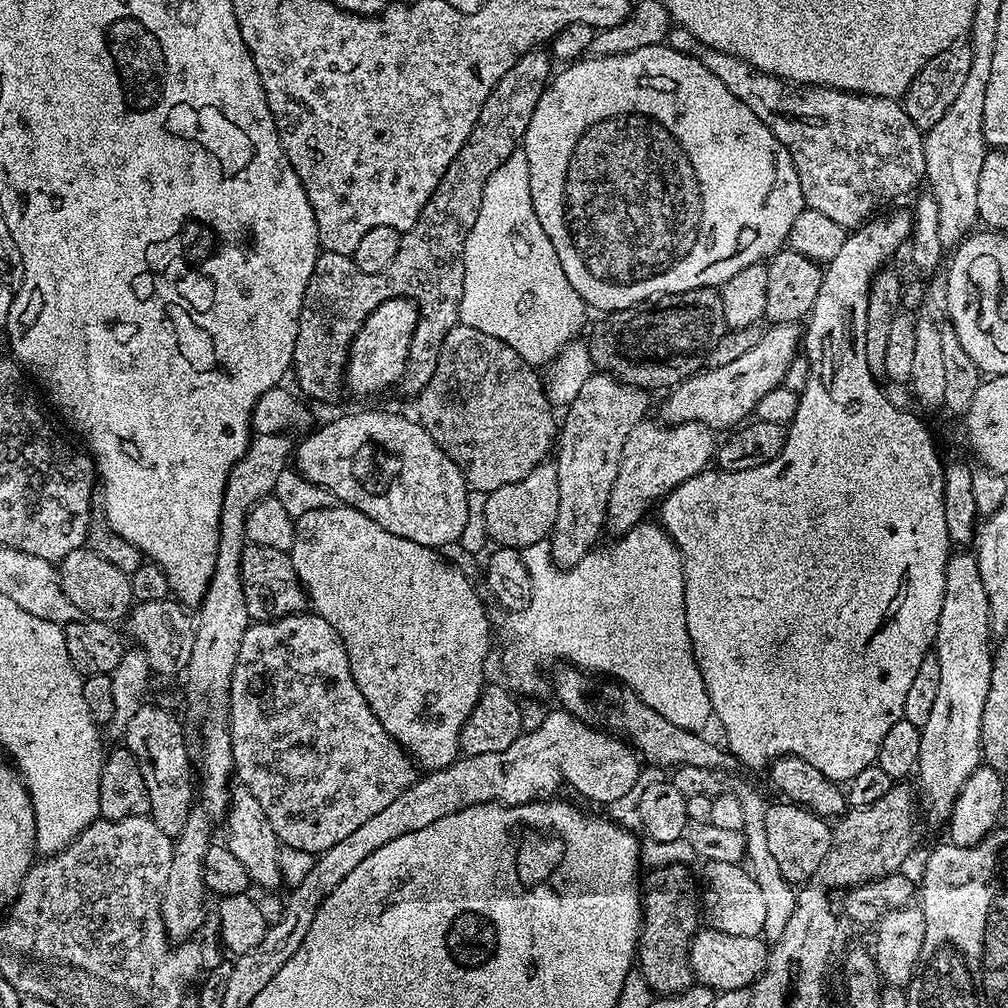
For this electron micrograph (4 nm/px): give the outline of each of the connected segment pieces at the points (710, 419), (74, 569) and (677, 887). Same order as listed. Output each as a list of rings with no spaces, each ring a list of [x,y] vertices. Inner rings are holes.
[[[799,323],[765,327],[757,344],[748,353],[741,354],[736,361],[717,368],[705,367],[671,389],[665,395],[668,397],[660,408],[659,419],[669,426],[704,424],[710,430],[732,430],[743,425],[755,413],[756,404],[762,402],[762,397],[783,385],[786,370],[789,369],[791,360],[798,355],[801,344],[802,328]]]
[[[86,546],[66,554],[66,558],[58,562],[58,577],[62,594],[66,594],[69,602],[80,611],[81,617],[115,625],[116,620],[123,621],[134,607],[129,573],[98,558],[98,554]]]
[[[664,866],[654,871],[644,884],[641,928],[636,945],[638,971],[646,978],[653,993],[661,997],[675,996],[694,984],[688,950],[700,924],[698,886],[682,866]]]

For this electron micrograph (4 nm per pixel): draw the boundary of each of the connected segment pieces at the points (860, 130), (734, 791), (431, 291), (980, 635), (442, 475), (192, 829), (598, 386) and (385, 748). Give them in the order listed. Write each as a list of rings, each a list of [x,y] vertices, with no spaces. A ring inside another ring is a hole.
[[[673,26],[668,31],[668,38],[666,41],[668,47],[678,50],[687,56],[694,56],[697,60],[702,62],[702,66],[706,66],[706,70],[710,70],[710,74],[714,74],[714,78],[719,78],[722,86],[726,86],[730,90],[730,94],[734,94],[734,98],[738,98],[738,102],[742,102],[746,106],[750,106],[750,110],[754,110],[754,114],[758,114],[758,118],[763,122],[768,129],[774,134],[774,138],[778,138],[778,142],[782,142],[782,146],[786,146],[786,150],[790,154],[790,158],[794,162],[794,170],[798,174],[798,182],[804,185],[804,202],[811,211],[818,214],[826,214],[826,218],[830,218],[833,222],[838,222],[838,226],[842,226],[845,230],[855,230],[865,223],[877,211],[875,210],[879,204],[884,204],[887,200],[896,200],[899,196],[904,196],[907,192],[915,193],[916,187],[922,184],[925,179],[924,171],[926,170],[926,154],[924,153],[924,132],[918,126],[914,126],[914,122],[910,122],[910,118],[906,114],[903,103],[899,99],[891,100],[890,98],[882,98],[881,96],[862,96],[853,94],[851,92],[842,92],[833,95],[833,100],[828,100],[824,104],[824,108],[820,108],[817,112],[808,112],[805,116],[796,116],[796,92],[797,89],[792,86],[784,92],[784,101],[780,104],[780,112],[772,105],[772,88],[781,87],[782,81],[779,76],[771,76],[769,72],[761,72],[760,69],[755,68],[752,64],[746,63],[745,60],[740,60],[734,54],[723,52],[717,48],[709,48],[702,46],[698,38],[694,38],[694,34],[690,34],[690,30]]]
[[[738,774],[725,775],[722,786],[729,795],[738,798],[738,802],[741,803],[742,834],[746,838],[747,850],[745,861],[751,876],[758,883],[758,888],[762,893],[762,902],[765,903],[766,919],[763,922],[763,937],[773,944],[782,936],[782,931],[786,930],[786,924],[793,916],[797,891],[793,888],[793,885],[782,878],[782,872],[778,869],[778,862],[775,861],[775,857],[770,855],[766,833],[766,810],[769,801],[764,800],[763,796],[750,783],[738,777]]]
[[[533,50],[518,58],[518,62],[514,62],[514,66],[506,70],[506,74],[502,74],[498,86],[490,90],[490,98],[486,98],[478,114],[478,122],[474,122],[474,130],[470,130],[470,138],[466,138],[462,150],[458,150],[454,162],[450,162],[446,174],[442,174],[418,222],[414,222],[412,229],[401,235],[398,254],[394,254],[394,262],[390,262],[386,270],[378,274],[366,274],[358,270],[351,256],[321,251],[320,257],[314,262],[314,274],[310,274],[310,282],[306,286],[306,294],[300,307],[300,325],[294,342],[291,366],[294,376],[296,372],[297,386],[305,392],[303,395],[309,401],[332,400],[339,394],[340,388],[342,392],[352,339],[358,334],[358,330],[371,312],[378,310],[382,302],[399,296],[411,300],[416,306],[416,311],[420,313],[410,342],[408,368],[398,385],[399,391],[404,391],[406,395],[412,396],[411,398],[419,397],[426,382],[434,378],[434,366],[438,366],[438,354],[442,354],[442,342],[446,342],[446,334],[450,334],[450,330],[454,330],[454,326],[460,323],[466,238],[470,230],[474,230],[474,222],[478,219],[478,206],[482,206],[482,190],[486,190],[486,182],[490,182],[490,174],[494,174],[494,170],[498,170],[498,166],[502,166],[502,162],[506,162],[506,158],[510,158],[510,154],[521,147],[526,130],[530,126],[530,118],[534,118],[538,98],[542,98],[542,94],[548,89],[550,77],[554,72],[553,57],[547,51],[544,51],[545,53],[540,51]]]
[[[956,550],[948,557],[946,566],[946,590],[942,598],[942,614],[938,618],[938,634],[934,654],[938,658],[938,670],[942,675],[938,681],[938,695],[926,726],[920,729],[920,749],[914,773],[918,789],[918,804],[932,820],[947,821],[954,802],[966,786],[966,778],[981,767],[980,735],[982,734],[982,706],[986,706],[986,690],[990,690],[990,666],[994,633],[988,627],[990,602],[986,602],[986,586],[982,586],[982,574],[978,574],[978,562],[968,550]]]
[[[356,412],[353,416],[340,416],[337,420],[322,425],[313,436],[306,437],[301,444],[299,441],[295,445],[294,468],[310,482],[324,488],[329,497],[337,496],[340,499],[337,501],[341,505],[366,514],[366,518],[378,522],[378,526],[382,526],[382,530],[390,530],[390,534],[394,534],[398,538],[410,538],[410,542],[418,542],[418,546],[444,550],[447,544],[455,545],[464,529],[466,529],[468,494],[470,491],[468,484],[458,470],[458,466],[454,466],[454,462],[450,462],[450,458],[436,445],[434,438],[430,438],[430,434],[426,434],[426,430],[415,419],[407,420],[406,417],[395,416],[392,412]]]
[[[193,806],[186,818],[186,826],[174,837],[170,874],[166,878],[166,890],[162,890],[162,922],[169,941],[184,942],[204,924],[204,855],[214,842],[212,824],[203,807]]]
[[[597,371],[586,378],[578,398],[567,405],[558,428],[554,463],[558,470],[558,518],[552,530],[552,562],[557,568],[572,568],[586,553],[597,547],[600,528],[605,527],[614,478],[622,462],[626,434],[645,419],[649,393]],[[556,456],[556,457],[555,457]]]
[[[307,611],[297,612],[295,616],[283,616],[277,620],[261,620],[249,623],[246,634],[242,634],[242,646],[238,646],[238,662],[234,662],[234,674],[230,682],[228,695],[228,729],[232,743],[232,767],[234,776],[243,787],[258,798],[258,806],[266,813],[266,818],[274,830],[276,839],[283,847],[294,847],[313,854],[330,850],[334,842],[348,837],[357,826],[362,826],[373,814],[379,814],[402,790],[406,790],[418,778],[418,768],[411,756],[400,747],[390,734],[378,722],[374,710],[362,698],[362,690],[354,682],[350,674],[348,659],[344,657],[344,643],[338,638],[338,630],[326,622],[326,618],[309,614]]]

